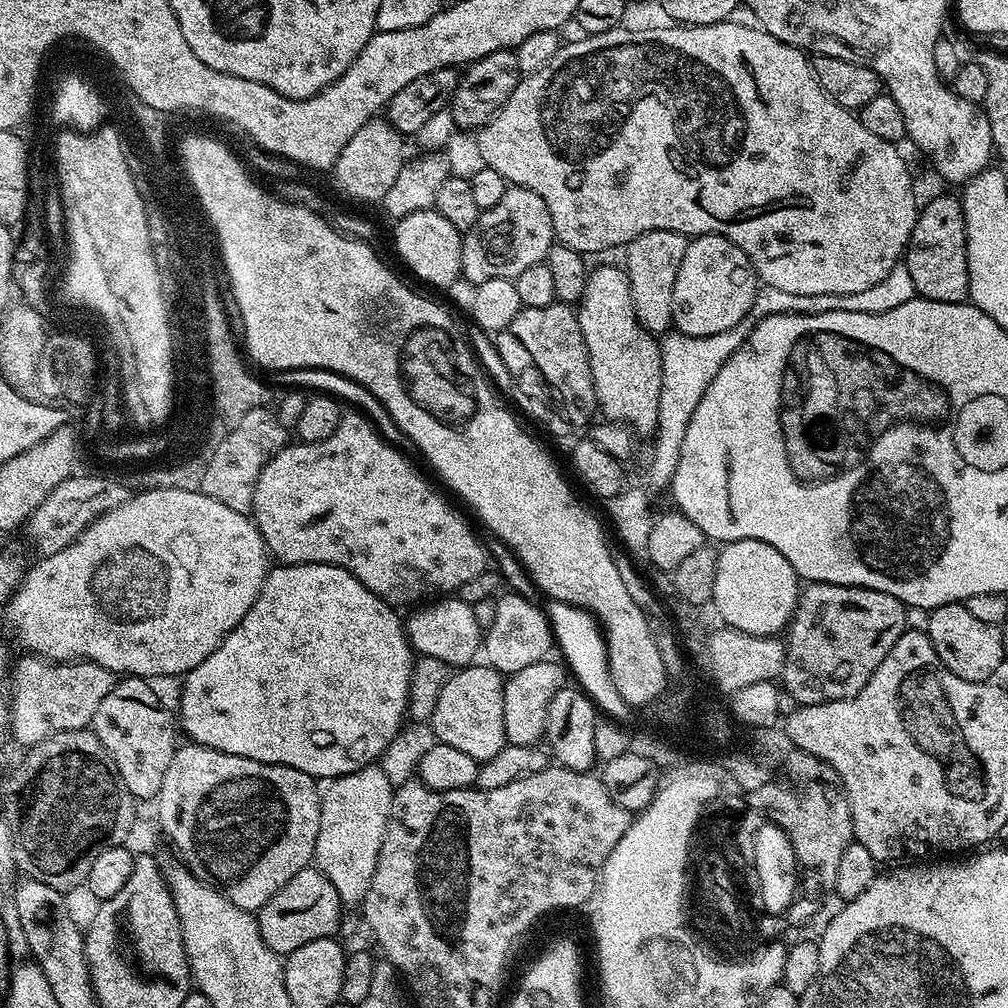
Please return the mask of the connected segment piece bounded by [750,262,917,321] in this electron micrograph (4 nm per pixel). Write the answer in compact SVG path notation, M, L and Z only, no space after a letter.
M907 263L895 264L875 286L870 290L858 294L786 294L774 286L761 283L756 289L756 300L752 304L750 313L753 321L764 320L779 312L829 312L830 310L850 310L851 312L865 312L866 314L882 314L886 310L894 310L894 306L902 306L902 302L917 299L914 278L910 278Z

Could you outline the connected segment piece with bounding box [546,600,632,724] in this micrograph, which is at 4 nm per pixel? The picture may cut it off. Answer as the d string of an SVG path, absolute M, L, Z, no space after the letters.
M560 600L549 601L546 606L546 615L552 627L553 639L560 648L564 657L563 661L569 671L576 676L575 683L581 691L591 697L599 711L609 715L609 719L620 724L626 724L632 712L631 705L627 704L614 686L610 676L608 645L603 636L603 629L592 613L573 604L563 603Z

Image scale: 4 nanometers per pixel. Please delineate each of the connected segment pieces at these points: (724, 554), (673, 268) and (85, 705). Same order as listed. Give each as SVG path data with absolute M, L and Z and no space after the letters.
M729 540L718 552L718 574L714 578L714 609L721 616L723 623L730 628L737 628L746 634L755 636L775 636L787 629L793 614L796 612L796 603L800 597L802 587L801 577L796 575L794 566L782 558L774 546L757 540Z
M650 230L627 245L626 271L630 282L630 294L634 298L634 314L641 326L650 333L664 334L673 327L674 278L678 278L678 266L682 266L682 254L686 254L688 241L689 237L681 232Z
M28 654L15 663L12 672L12 721L13 741L29 748L40 744L54 734L66 730L82 729L92 723L95 710L115 684L115 675L92 661L45 661L43 657Z

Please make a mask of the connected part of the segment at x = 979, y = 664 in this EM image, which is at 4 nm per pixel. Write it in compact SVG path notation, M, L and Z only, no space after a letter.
M963 602L943 604L931 609L928 614L927 633L946 670L958 674L958 678L966 682L982 684L991 681L992 675L999 670L1000 663L1006 656L999 627L990 622L982 622L977 616L971 615Z

